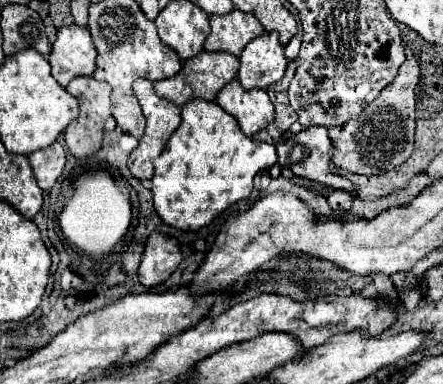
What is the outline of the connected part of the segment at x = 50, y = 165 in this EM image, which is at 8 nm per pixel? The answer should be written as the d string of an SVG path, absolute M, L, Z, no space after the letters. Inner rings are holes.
M58 142L32 152L28 156L28 160L34 170L34 178L36 178L38 186L46 192L54 186L54 182L58 180L62 168L64 168L64 162L66 162L64 148Z

